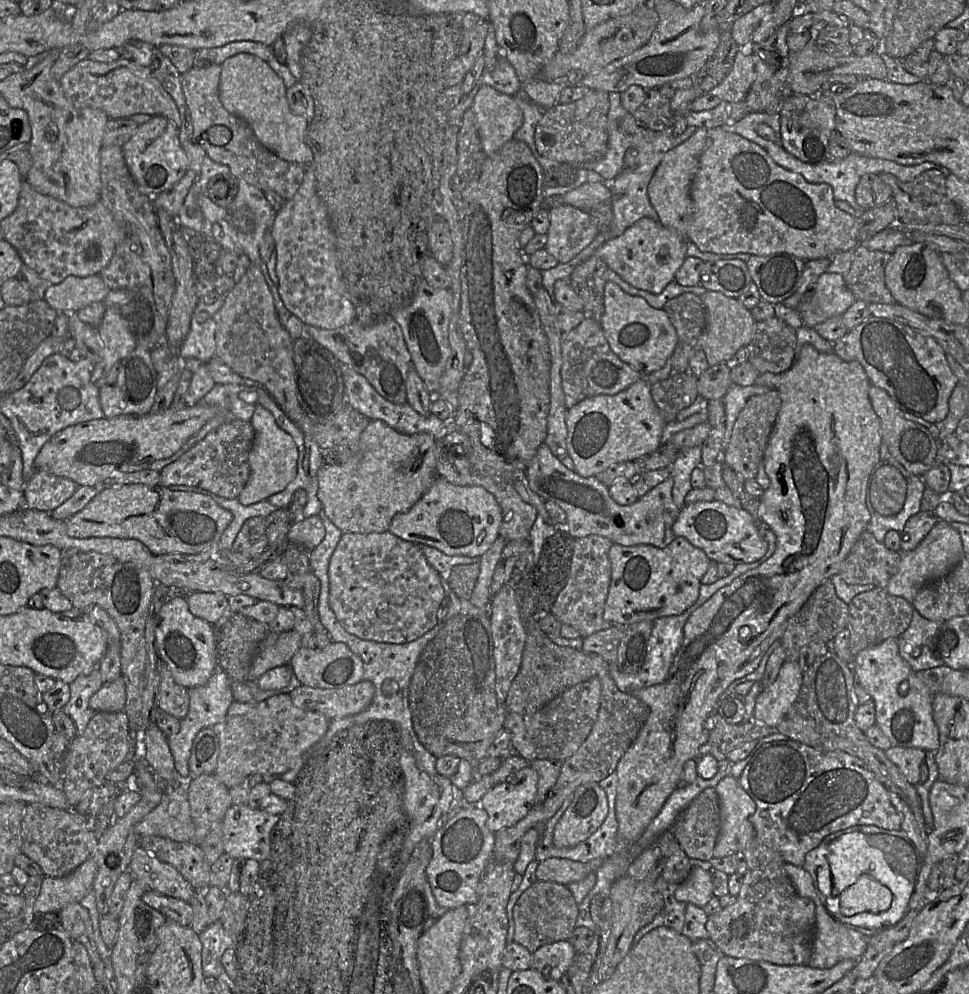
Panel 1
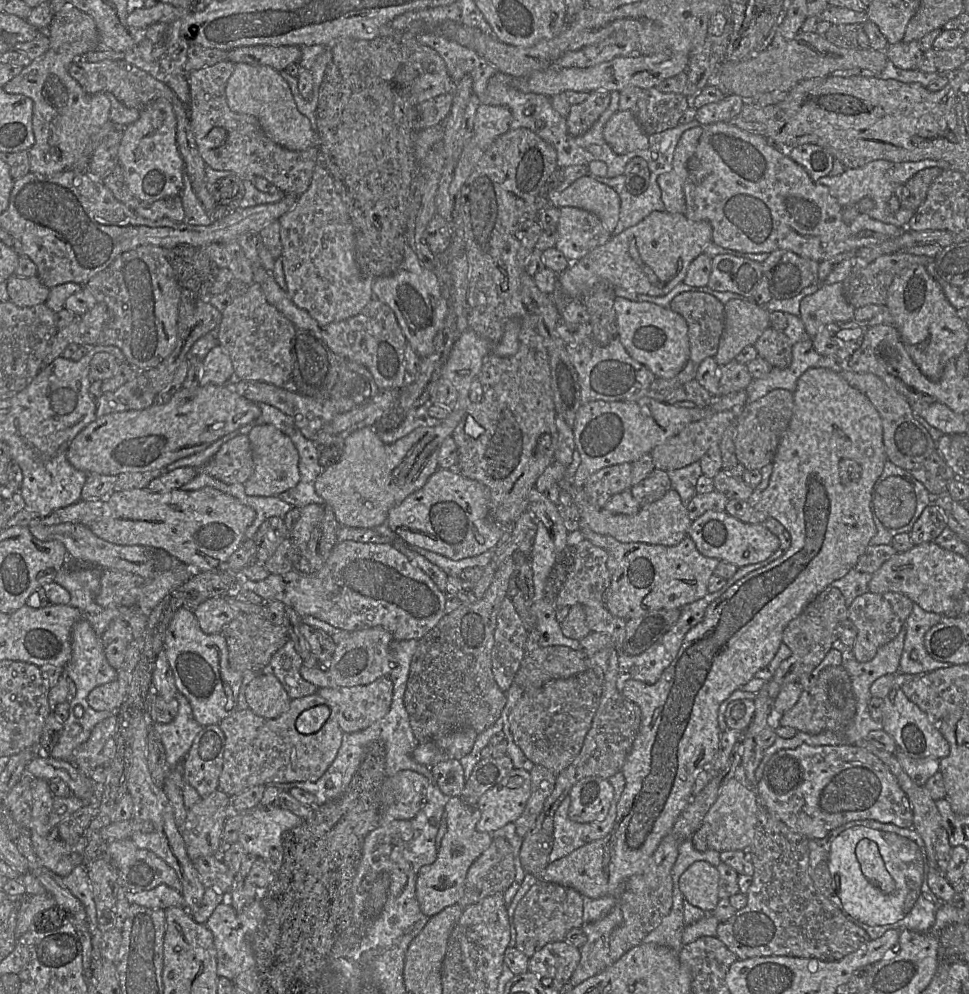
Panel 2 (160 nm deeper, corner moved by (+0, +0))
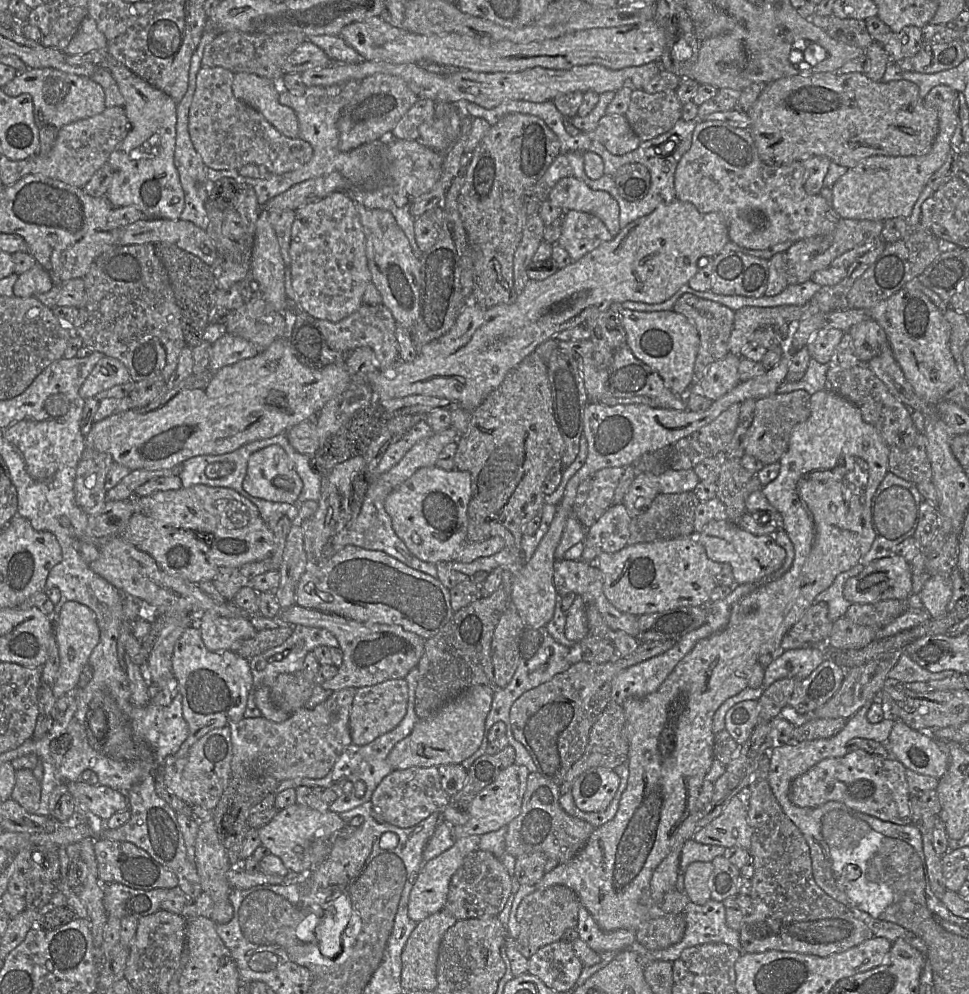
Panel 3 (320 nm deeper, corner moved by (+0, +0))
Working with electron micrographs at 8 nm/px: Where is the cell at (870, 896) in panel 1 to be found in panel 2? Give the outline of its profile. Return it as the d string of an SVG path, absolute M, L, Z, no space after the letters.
M861 840L856 846L856 856L862 873L872 884L885 894L895 892L895 882L886 870L878 845L874 841Z

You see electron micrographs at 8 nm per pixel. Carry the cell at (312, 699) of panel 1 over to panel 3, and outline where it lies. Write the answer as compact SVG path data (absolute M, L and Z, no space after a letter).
M405 678L391 679L358 688L349 717L352 743L363 746L393 730L404 718L408 705L408 684Z

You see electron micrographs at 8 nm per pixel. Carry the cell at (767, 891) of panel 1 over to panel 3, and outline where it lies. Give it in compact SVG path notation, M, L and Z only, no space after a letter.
M766 752L759 760L748 785L748 822L752 828L752 842L749 853L754 858L754 875L751 878L750 897L754 902L755 909L753 913L747 914L742 921L739 930L740 950L742 953L762 953L768 950L777 950L812 954L820 957L844 952L871 939L874 934L843 903L829 896L817 885L812 874L810 847L799 828L784 813L770 787L770 762L771 754Z

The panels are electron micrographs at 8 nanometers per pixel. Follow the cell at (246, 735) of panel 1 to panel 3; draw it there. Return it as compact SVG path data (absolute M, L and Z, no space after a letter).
M345 688L334 691L324 702L313 709L303 707L294 712L283 723L276 723L263 717L242 718L238 722L230 722L232 759L231 776L272 777L281 782L295 778L324 778L343 752L352 743L349 717L354 696L358 688Z

